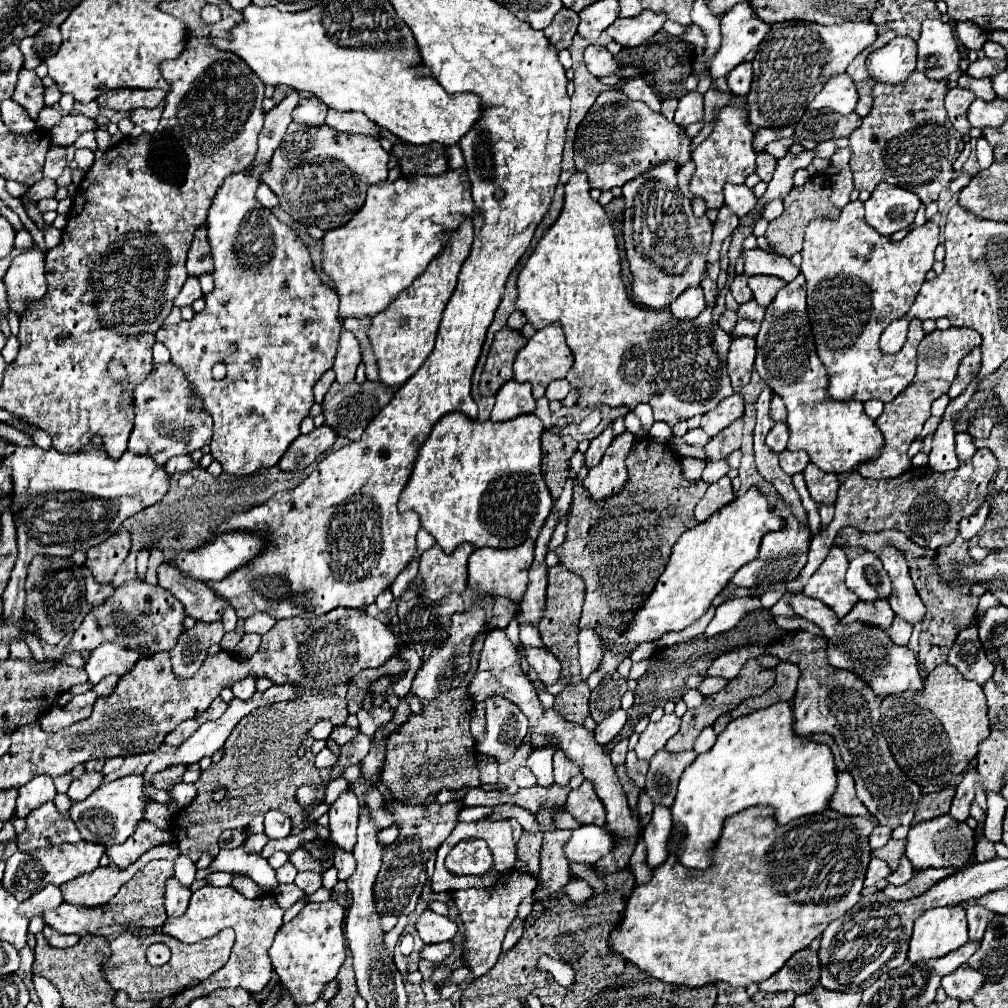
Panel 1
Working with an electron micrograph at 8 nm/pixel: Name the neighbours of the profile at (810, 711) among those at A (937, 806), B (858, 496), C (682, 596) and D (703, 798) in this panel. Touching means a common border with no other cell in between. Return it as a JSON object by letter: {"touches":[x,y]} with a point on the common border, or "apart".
{"A":{"touches":[915,807]},"B":"apart","C":"apart","D":{"touches":[793,723]}}

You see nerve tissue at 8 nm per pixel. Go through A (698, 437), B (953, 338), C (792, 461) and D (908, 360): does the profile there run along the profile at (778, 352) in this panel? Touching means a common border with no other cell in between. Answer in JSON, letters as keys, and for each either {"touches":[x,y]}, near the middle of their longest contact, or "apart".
{"A":"apart","B":{"touches":[880,450]},"C":{"touches":[800,449]},"D":{"touches":[816,350]}}

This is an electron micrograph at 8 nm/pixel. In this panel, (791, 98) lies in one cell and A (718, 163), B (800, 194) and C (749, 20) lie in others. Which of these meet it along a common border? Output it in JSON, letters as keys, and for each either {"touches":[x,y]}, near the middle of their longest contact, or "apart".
{"A":{"touches":[748,115]},"B":"apart","C":{"touches":[763,39]}}

